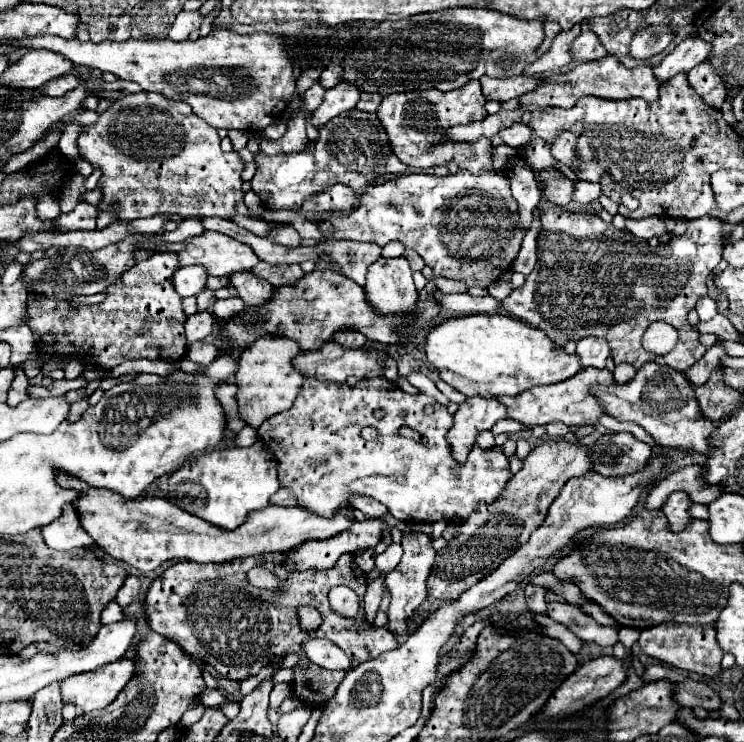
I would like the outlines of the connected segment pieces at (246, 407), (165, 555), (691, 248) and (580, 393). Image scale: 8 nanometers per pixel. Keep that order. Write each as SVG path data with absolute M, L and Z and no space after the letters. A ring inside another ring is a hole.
M262 335L240 353L238 371L234 377L234 381L238 385L236 401L238 401L240 415L248 425L258 429L268 417L292 407L292 403L306 379L304 373L300 373L292 363L292 359L296 355L300 355L300 351L302 349L298 347L298 343L290 341L284 335Z
M60 477L60 485L76 489L80 493L80 501L74 501L74 505L80 515L82 527L90 533L90 537L96 541L96 545L100 545L110 557L124 561L142 573L150 573L170 559L186 559L186 561L196 561L196 563L222 563L222 561L242 559L248 555L260 555L260 553L268 553L268 551L286 551L286 549L302 545L304 541L334 537L336 533L342 533L344 529L348 529L354 519L350 507L342 507L332 517L326 519L304 507L268 505L268 509L250 513L248 519L234 531L226 531L226 529L216 529L216 525L208 525L206 521L200 521L198 517L192 517L190 513L184 513L182 509L178 509L176 505L172 505L170 501L160 499L160 497L120 501L120 497L116 497L116 493L108 493L106 489L92 489L90 485L84 485L84 481L74 481L72 477Z
M546 199L540 201L538 209L542 211L538 261L534 271L526 277L526 283L514 289L502 301L502 307L508 311L508 315L526 321L530 327L542 329L560 347L564 347L568 339L578 341L586 335L604 337L612 349L614 361L626 361L636 369L640 369L644 361L656 361L660 365L668 365L684 373L706 353L706 347L698 341L698 329L688 325L686 315L706 293L706 279L712 273L712 269L722 261L724 221L720 217L706 215L696 221L688 221L688 231L680 235L680 259L676 259L662 247L652 249L646 241L634 237L630 231L616 229L614 225L604 225L604 221L598 215L592 215L588 211L568 211L566 207L552 205ZM654 321L666 321L678 329L678 347L674 347L666 355L652 355L642 347L642 335Z
M584 367L580 373L576 373L568 381L532 387L526 393L520 393L520 395L514 395L514 397L500 397L500 401L504 401L504 405L508 409L508 417L524 423L524 427L528 427L528 429L534 427L534 425L546 425L546 423L552 423L552 421L562 421L570 427L572 425L576 425L576 427L598 425L600 417L604 417L606 411L598 403L598 399L592 395L592 389L596 385L612 387L612 385L618 385L618 383L614 381L614 373L608 371L608 369Z

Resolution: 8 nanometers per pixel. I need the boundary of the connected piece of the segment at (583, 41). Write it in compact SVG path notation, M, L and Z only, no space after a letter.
M584 21L584 29L580 33L580 37L576 37L570 45L570 55L574 61L596 61L606 57L606 49L600 45L598 37L588 29L586 21Z

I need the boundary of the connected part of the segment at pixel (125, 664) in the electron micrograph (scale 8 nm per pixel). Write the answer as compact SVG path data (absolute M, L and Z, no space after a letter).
M122 657L96 671L72 675L62 681L62 701L74 703L84 713L104 709L128 685L136 673L136 661Z

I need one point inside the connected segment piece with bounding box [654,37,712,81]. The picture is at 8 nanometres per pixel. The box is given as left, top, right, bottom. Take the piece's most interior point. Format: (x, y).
(692, 50)

